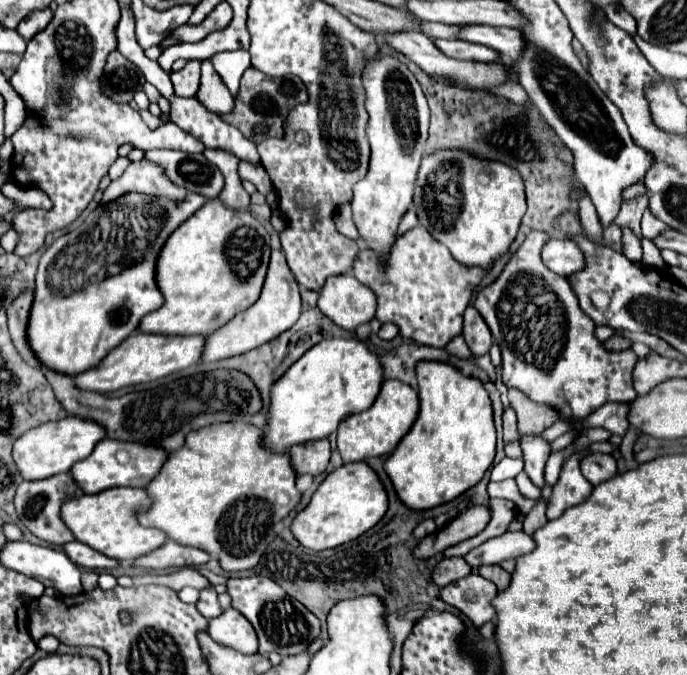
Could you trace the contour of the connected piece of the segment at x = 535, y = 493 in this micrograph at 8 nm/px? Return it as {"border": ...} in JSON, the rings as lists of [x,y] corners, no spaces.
{"border":[[[524,471],[520,472],[515,479],[520,492],[526,498],[534,500],[541,496],[541,490],[532,483]]]}

